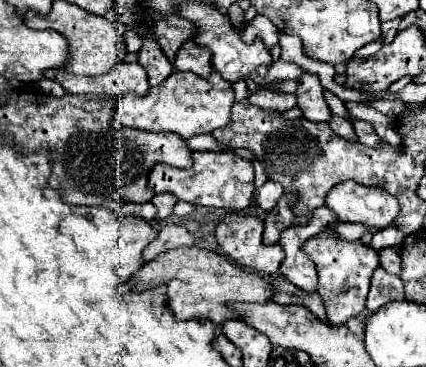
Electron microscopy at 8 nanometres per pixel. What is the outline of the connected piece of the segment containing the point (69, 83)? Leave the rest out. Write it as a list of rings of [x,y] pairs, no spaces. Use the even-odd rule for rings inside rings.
[[[116,63],[108,73],[96,77],[72,75],[64,69],[46,69],[46,79],[56,81],[66,89],[66,93],[102,93],[122,97],[126,93],[144,95],[148,93],[148,75],[138,63]]]

